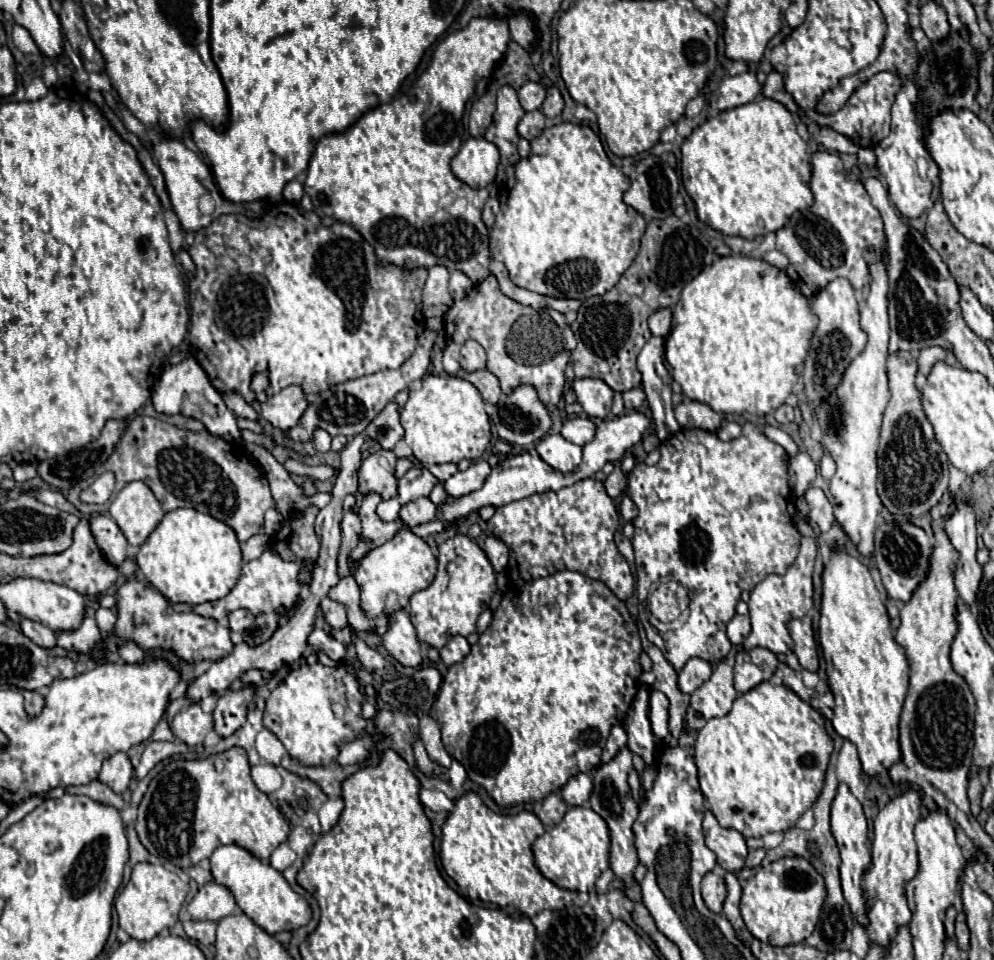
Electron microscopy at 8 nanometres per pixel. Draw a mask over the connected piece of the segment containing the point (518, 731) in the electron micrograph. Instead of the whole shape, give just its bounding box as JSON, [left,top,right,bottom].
[434,571,642,807]

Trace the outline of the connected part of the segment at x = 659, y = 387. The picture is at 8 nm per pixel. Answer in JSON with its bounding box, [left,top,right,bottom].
[638,337,680,441]

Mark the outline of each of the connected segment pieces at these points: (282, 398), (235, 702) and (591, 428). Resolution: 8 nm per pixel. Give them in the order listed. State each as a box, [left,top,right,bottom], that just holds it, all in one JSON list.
[[262,385,308,429],[214,687,256,737],[562,415,596,445]]

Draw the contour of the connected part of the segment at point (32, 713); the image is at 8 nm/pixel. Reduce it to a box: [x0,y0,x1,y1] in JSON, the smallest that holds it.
[24,691,44,717]

